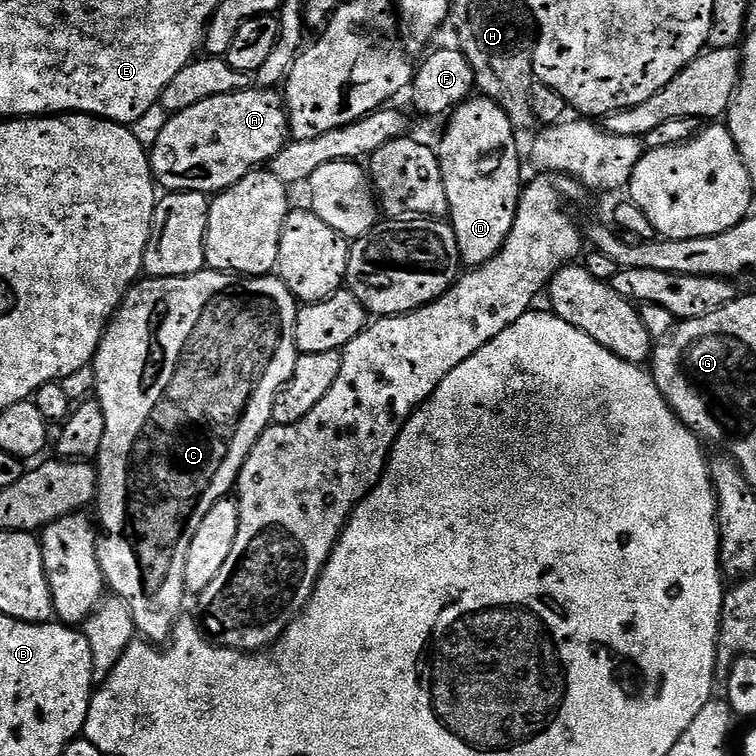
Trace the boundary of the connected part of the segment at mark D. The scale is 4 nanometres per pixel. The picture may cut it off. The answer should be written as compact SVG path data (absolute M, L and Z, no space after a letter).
M469 98L455 109L447 117L448 129L444 132L444 137L440 140L438 145L438 155L440 160L442 182L445 183L446 199L449 203L447 219L450 221L452 229L454 230L454 238L458 242L458 250L460 251L460 259L469 269L480 268L486 262L490 262L490 258L494 258L498 254L498 250L502 250L502 246L506 242L506 238L510 234L510 230L514 226L514 218L516 211L520 205L520 193L522 191L522 179L520 180L520 152L516 149L516 136L518 137L517 129L512 127L510 118L506 114L506 110L502 110L496 105L493 100L487 98Z

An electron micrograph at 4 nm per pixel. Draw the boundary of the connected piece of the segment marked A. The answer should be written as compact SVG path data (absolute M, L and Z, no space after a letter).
M253 86L230 96L206 98L198 106L190 106L169 115L158 142L150 146L152 178L168 192L203 192L215 194L232 188L249 172L267 165L289 143L288 109L284 97L276 88Z

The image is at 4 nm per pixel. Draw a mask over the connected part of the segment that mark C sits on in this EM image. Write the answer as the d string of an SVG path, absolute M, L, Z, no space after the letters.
M205 270L189 276L158 276L141 279L128 289L124 300L116 309L115 316L108 321L108 329L100 339L94 361L94 369L96 368L94 396L100 401L102 414L106 418L106 430L98 457L99 489L94 501L94 509L96 508L97 514L100 515L99 527L102 529L96 549L105 585L115 595L121 596L126 606L130 606L137 633L145 641L157 646L171 641L172 631L177 620L181 619L183 612L180 611L183 610L184 599L186 599L184 575L186 574L186 550L190 550L190 541L198 531L202 518L206 518L210 506L214 506L214 502L225 499L237 487L237 480L247 456L255 446L256 440L272 424L276 395L284 389L284 385L294 374L296 365L298 353L294 326L297 311L298 301L279 275L237 276L231 272Z

